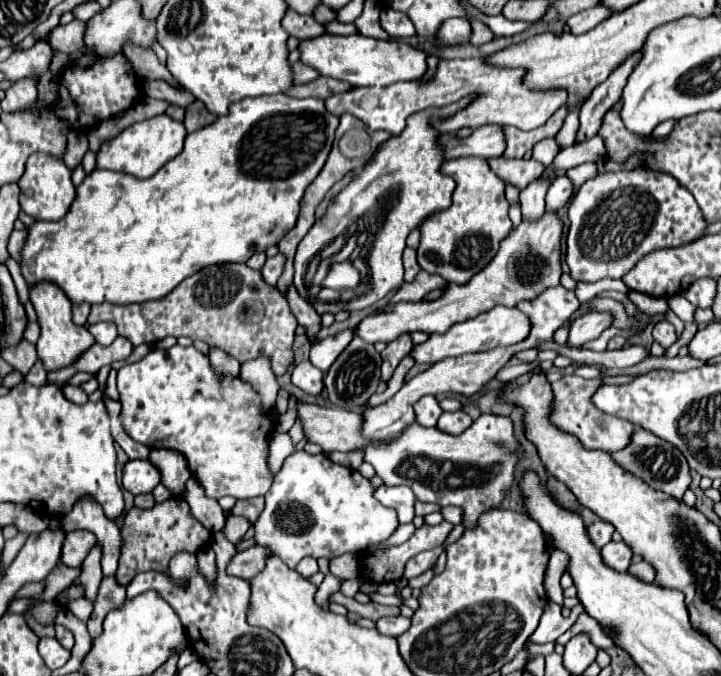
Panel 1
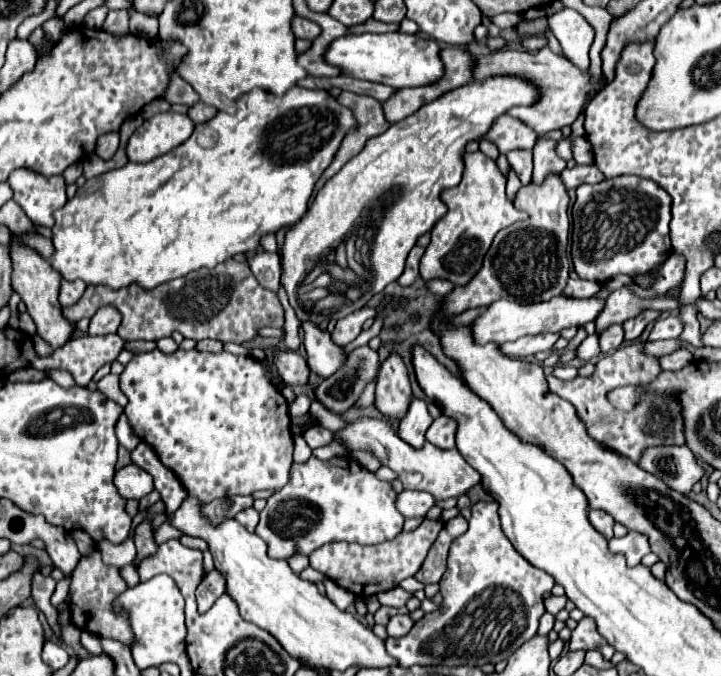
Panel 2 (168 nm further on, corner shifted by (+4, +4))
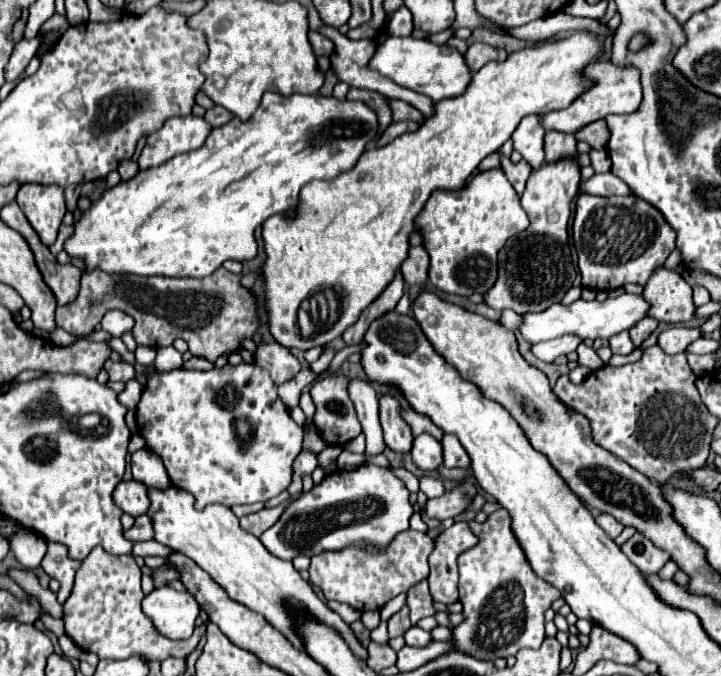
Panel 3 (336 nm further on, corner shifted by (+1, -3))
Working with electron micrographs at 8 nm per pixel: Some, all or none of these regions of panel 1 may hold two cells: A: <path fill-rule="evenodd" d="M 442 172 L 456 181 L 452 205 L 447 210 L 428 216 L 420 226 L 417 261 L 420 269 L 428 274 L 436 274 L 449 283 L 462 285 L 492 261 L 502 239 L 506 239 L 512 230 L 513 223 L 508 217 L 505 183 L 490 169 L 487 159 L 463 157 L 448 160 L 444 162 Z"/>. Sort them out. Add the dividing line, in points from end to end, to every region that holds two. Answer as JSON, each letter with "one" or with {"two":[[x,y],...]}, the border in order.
{"A":"one"}

